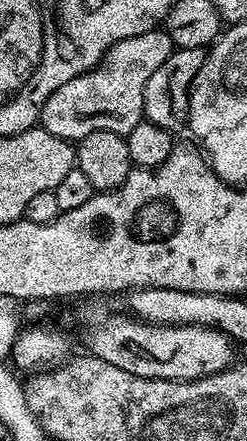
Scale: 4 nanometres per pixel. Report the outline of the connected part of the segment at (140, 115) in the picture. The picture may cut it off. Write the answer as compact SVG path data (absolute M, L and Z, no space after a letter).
M163 28L142 32L142 36L130 36L130 40L118 40L93 70L79 74L69 83L62 84L58 92L48 95L40 107L39 125L46 132L73 144L90 136L90 132L118 132L127 136L139 122L145 121L146 84L156 69L166 64L173 49L170 36Z

